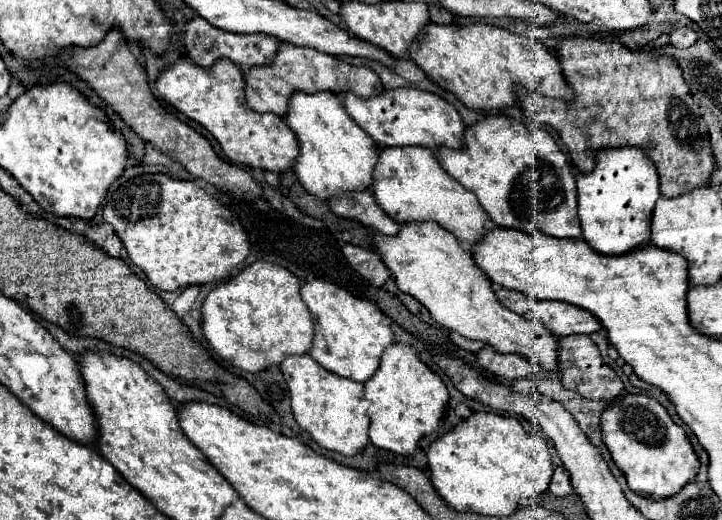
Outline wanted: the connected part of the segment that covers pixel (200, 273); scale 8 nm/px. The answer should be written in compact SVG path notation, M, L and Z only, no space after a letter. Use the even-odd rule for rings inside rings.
M139 174L115 190L103 208L103 220L115 228L129 260L139 266L159 290L173 292L189 284L205 284L225 278L249 254L249 240L241 222L213 196L191 180L175 180L167 174Z

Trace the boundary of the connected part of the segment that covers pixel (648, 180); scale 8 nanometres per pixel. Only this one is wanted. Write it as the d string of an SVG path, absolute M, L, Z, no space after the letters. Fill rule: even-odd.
M637 146L625 150L601 150L597 166L589 174L575 174L577 204L583 238L599 254L625 254L649 242L649 222L655 200L661 196L657 186L657 168Z

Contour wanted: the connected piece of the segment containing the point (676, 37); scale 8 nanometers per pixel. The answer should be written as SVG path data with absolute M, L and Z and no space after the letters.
M681 26L681 28L675 28L675 30L671 32L669 44L673 44L675 48L689 48L697 38L699 38L699 36L697 36L695 30L691 30L689 26Z

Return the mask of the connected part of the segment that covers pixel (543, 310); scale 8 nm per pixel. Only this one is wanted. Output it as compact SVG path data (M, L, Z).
M553 300L535 302L527 318L541 320L545 328L549 328L555 336L593 334L603 328L601 322L589 310L583 310L579 306L565 304L565 302L553 302Z

